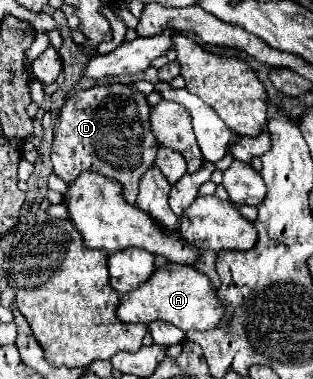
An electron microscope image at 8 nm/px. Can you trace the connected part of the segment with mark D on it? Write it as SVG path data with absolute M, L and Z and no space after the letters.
M95 85L75 93L61 107L61 125L55 131L51 161L55 173L65 181L75 181L81 171L95 171L123 185L125 199L135 205L139 179L153 167L157 141L149 127L149 103L143 93L117 95L105 85Z

